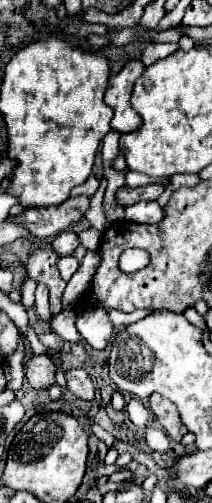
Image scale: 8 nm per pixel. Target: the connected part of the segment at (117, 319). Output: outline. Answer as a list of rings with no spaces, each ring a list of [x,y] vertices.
[[[114,309],[107,311],[110,321],[112,321],[113,325],[117,328],[137,322],[152,312],[153,310],[151,309],[139,309],[129,314]]]

